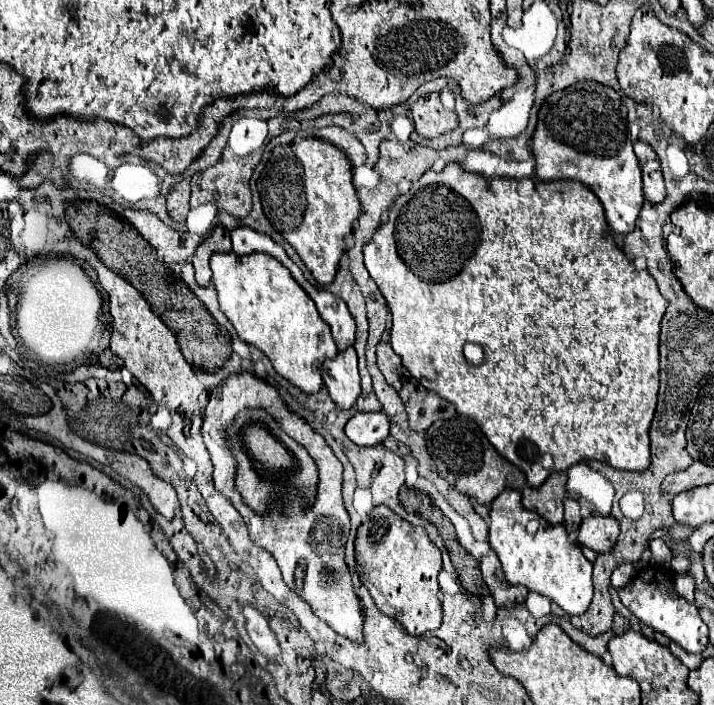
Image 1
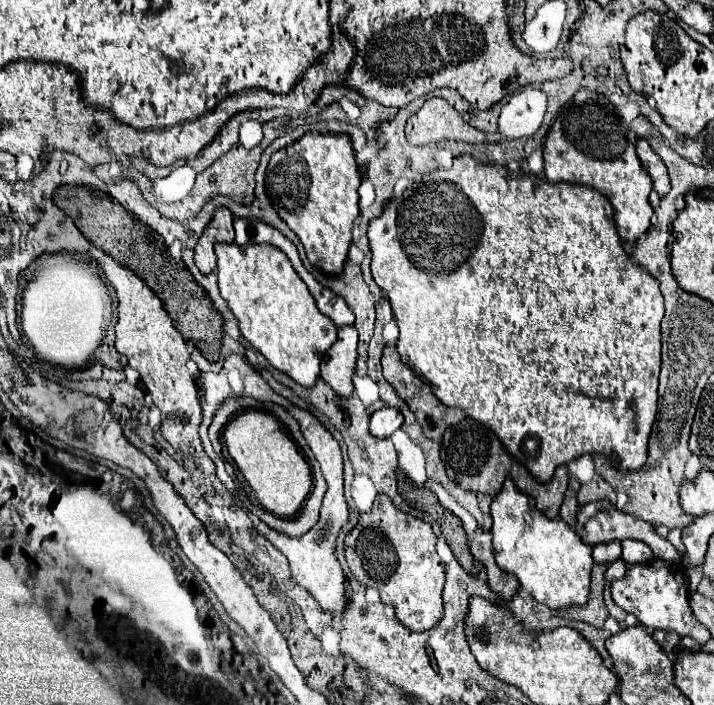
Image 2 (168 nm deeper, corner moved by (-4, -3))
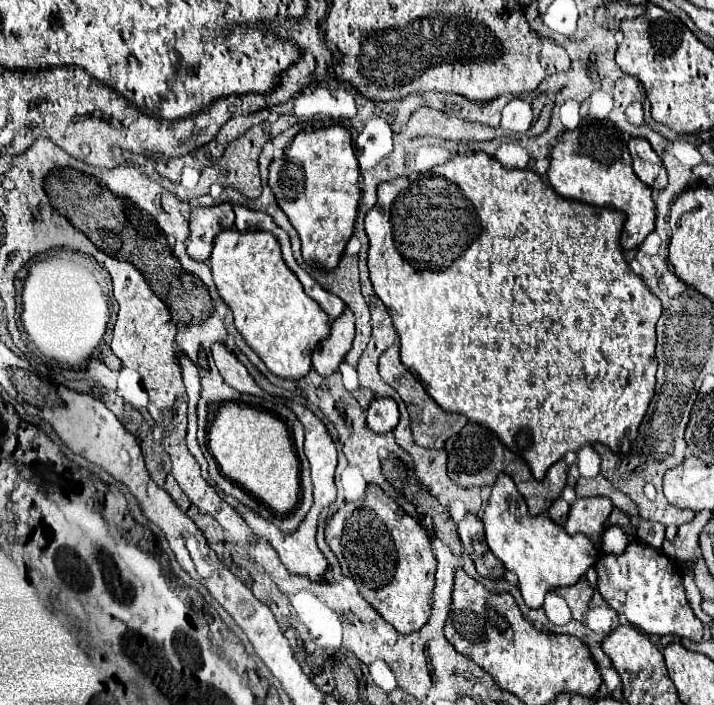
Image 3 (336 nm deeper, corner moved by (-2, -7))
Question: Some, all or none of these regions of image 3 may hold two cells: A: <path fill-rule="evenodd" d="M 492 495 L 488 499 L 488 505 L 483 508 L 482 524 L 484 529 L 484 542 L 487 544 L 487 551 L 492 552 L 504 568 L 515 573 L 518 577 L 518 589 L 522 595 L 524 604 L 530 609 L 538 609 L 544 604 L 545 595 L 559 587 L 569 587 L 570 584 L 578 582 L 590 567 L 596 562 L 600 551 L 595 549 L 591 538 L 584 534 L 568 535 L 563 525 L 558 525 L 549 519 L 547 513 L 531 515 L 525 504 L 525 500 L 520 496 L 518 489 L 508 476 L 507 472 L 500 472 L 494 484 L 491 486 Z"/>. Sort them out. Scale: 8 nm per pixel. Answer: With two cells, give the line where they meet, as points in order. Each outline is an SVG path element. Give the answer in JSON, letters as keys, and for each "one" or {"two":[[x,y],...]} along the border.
{"A":"one"}

